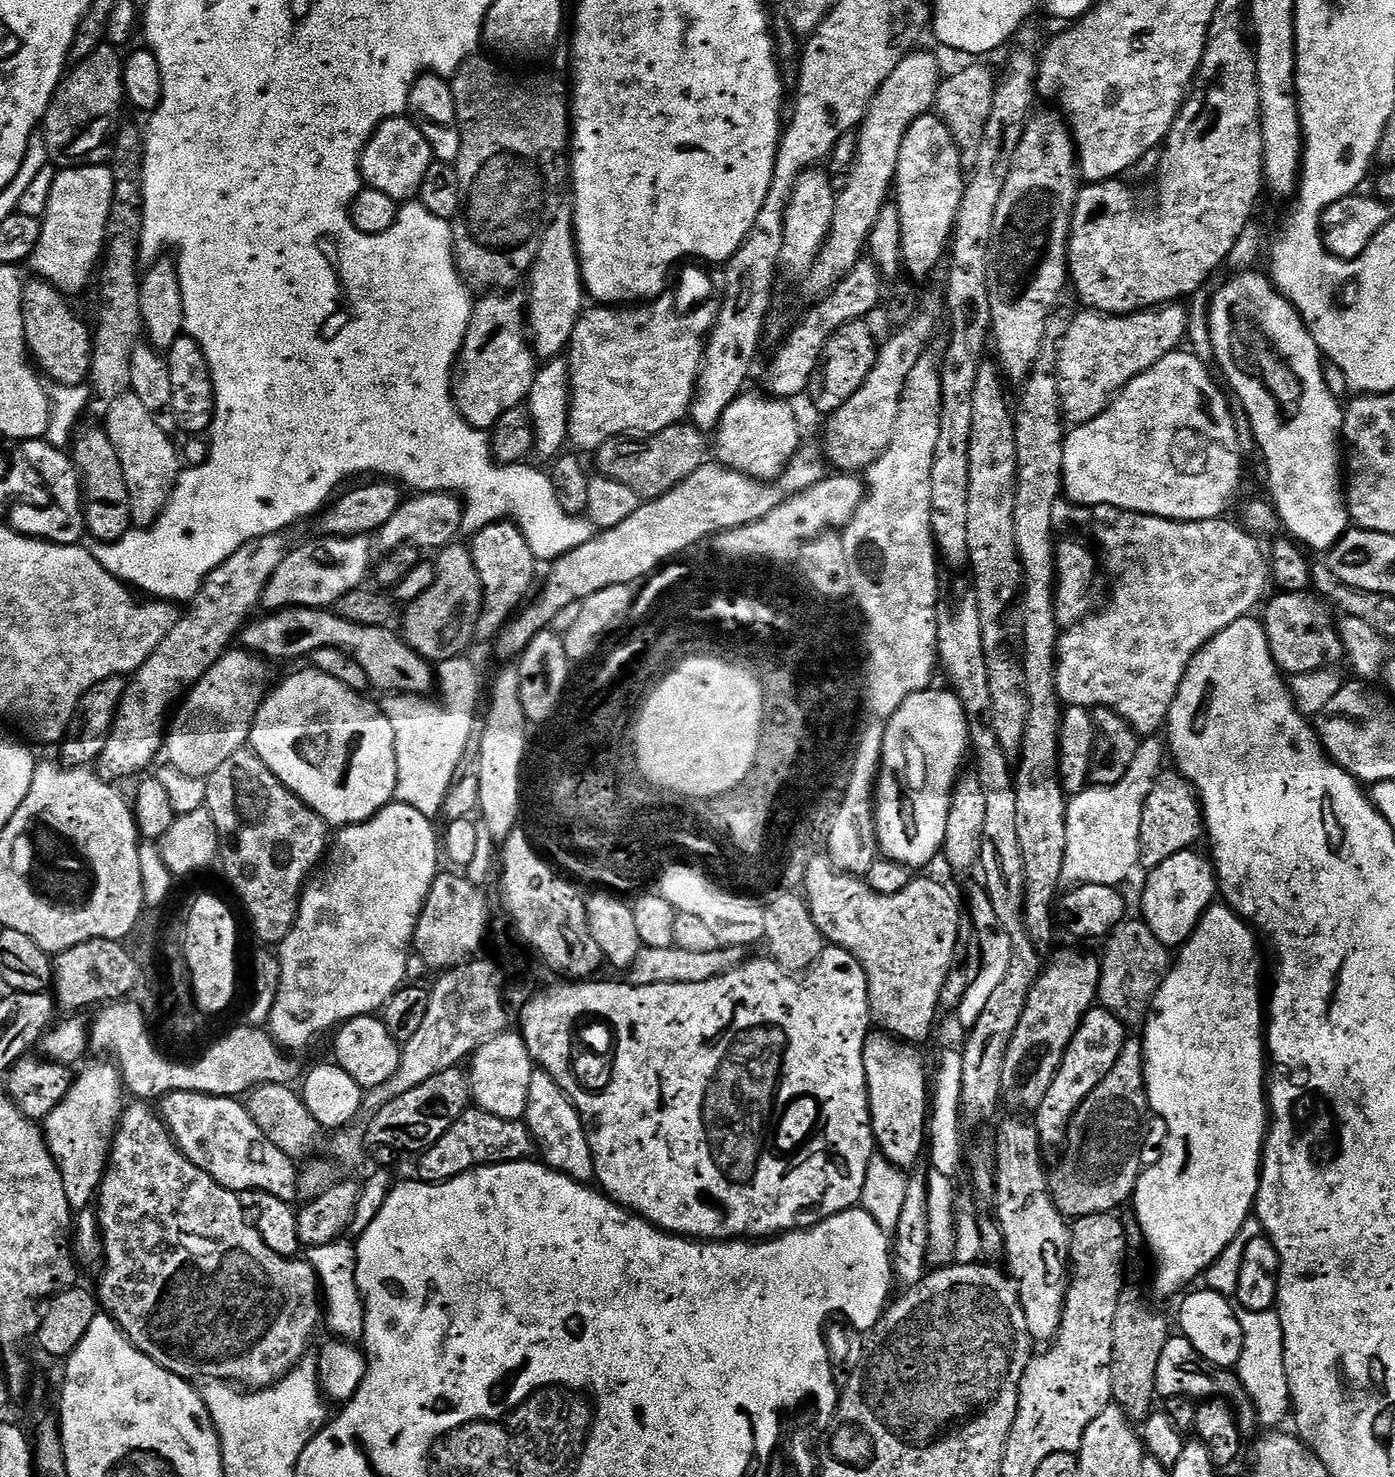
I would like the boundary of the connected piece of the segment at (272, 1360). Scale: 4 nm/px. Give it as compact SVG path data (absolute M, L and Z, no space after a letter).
M132 1102L125 1107L119 1121L118 1127L114 1133L114 1139L110 1145L110 1163L107 1165L104 1173L103 1180L100 1181L100 1191L98 1193L98 1217L99 1217L99 1230L100 1238L103 1241L103 1255L102 1255L102 1267L104 1269L100 1272L100 1292L98 1291L98 1304L101 1309L107 1315L111 1316L113 1322L119 1326L122 1331L128 1335L130 1342L138 1350L142 1350L142 1354L146 1354L154 1362L158 1362L158 1366L162 1366L166 1370L170 1370L175 1376L180 1376L184 1380L189 1382L196 1382L196 1379L201 1376L201 1381L207 1382L209 1380L226 1380L229 1382L235 1382L237 1385L243 1386L248 1390L259 1390L262 1388L271 1388L272 1385L277 1384L287 1372L292 1372L296 1369L297 1364L301 1363L305 1359L304 1356L308 1352L308 1343L312 1340L312 1335L316 1332L316 1327L321 1327L322 1324L322 1289L320 1287L320 1281L316 1279L316 1271L312 1268L311 1264L308 1263L307 1259L304 1258L290 1258L282 1257L270 1250L266 1246L266 1242L263 1241L262 1234L255 1228L248 1220L244 1217L246 1213L245 1205L242 1203L241 1197L237 1193L232 1192L230 1189L223 1188L217 1181L210 1176L209 1173L204 1169L200 1169L199 1166L195 1165L180 1149L179 1145L176 1144L175 1138L172 1136L168 1129L168 1125L165 1124L164 1120L161 1119L161 1113L151 1103L148 1102Z

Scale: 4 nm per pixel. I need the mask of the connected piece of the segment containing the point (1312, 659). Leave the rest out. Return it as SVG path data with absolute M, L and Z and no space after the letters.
M1304 590L1287 592L1290 593L1280 594L1272 600L1270 598L1262 615L1264 631L1277 667L1293 676L1323 671L1343 661L1344 643L1341 642L1335 619L1332 620L1326 608L1328 606L1315 593L1306 594Z

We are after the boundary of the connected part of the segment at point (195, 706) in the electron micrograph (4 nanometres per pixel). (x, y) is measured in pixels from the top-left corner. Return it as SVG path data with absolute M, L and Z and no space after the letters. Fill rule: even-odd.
M247 650L236 651L225 652L222 659L192 685L183 697L184 705L176 721L173 724L171 721L167 729L167 763L186 775L208 777L222 766L222 762L226 762L226 758L230 758L230 754L249 743L256 711L266 695L266 688L263 688L265 661Z

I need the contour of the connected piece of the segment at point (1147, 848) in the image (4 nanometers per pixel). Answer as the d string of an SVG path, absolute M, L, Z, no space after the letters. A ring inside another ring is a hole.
M1161 771L1147 795L1139 827L1139 865L1152 871L1174 854L1191 849L1205 835L1203 808L1191 783L1179 771Z

